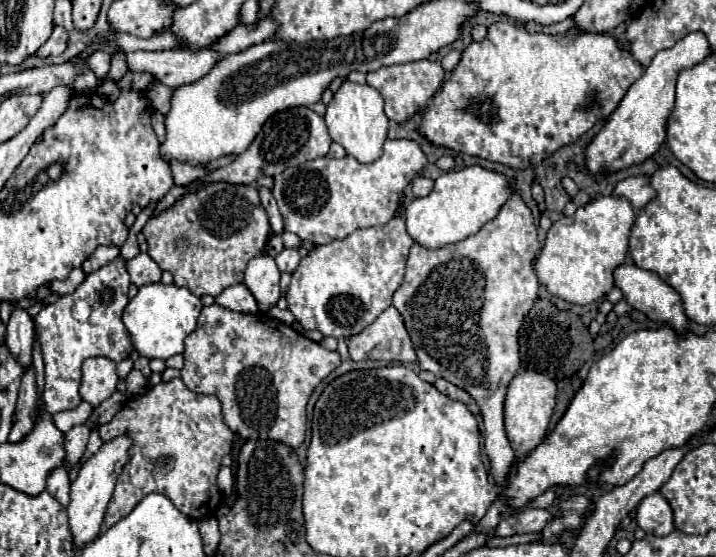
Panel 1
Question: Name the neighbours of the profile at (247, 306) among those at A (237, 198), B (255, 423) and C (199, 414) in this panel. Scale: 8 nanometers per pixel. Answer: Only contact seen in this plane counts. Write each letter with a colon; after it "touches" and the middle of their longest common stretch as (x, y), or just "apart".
A: touches (228, 287)
B: touches (234, 312)
C: apart

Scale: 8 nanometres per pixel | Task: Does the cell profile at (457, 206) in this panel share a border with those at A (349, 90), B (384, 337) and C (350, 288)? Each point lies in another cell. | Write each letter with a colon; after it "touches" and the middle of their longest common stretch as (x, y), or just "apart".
A: apart
B: apart
C: touches (407, 230)

